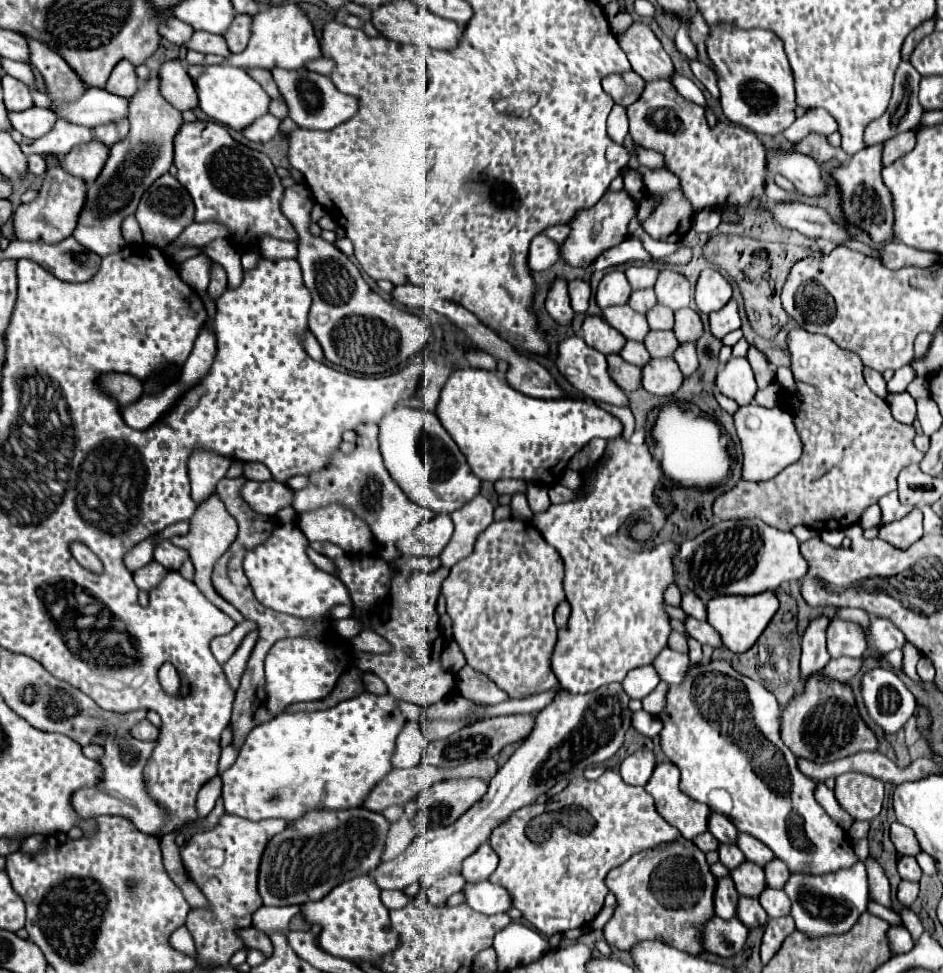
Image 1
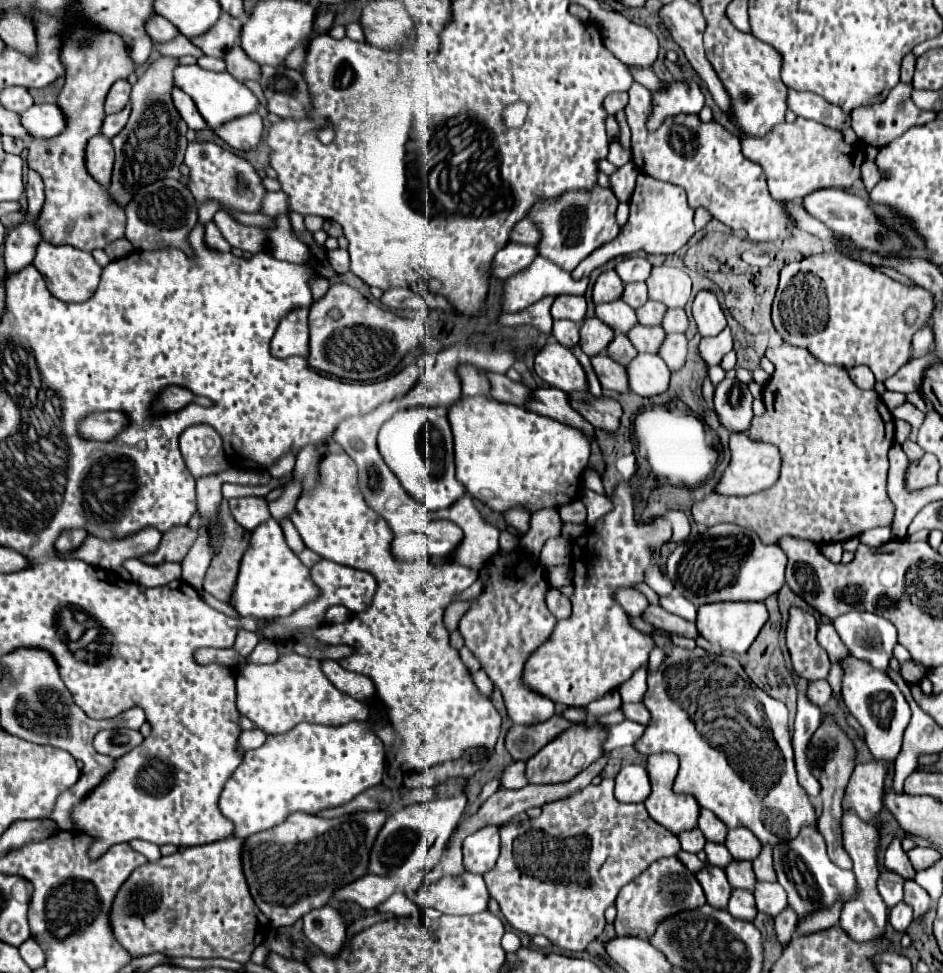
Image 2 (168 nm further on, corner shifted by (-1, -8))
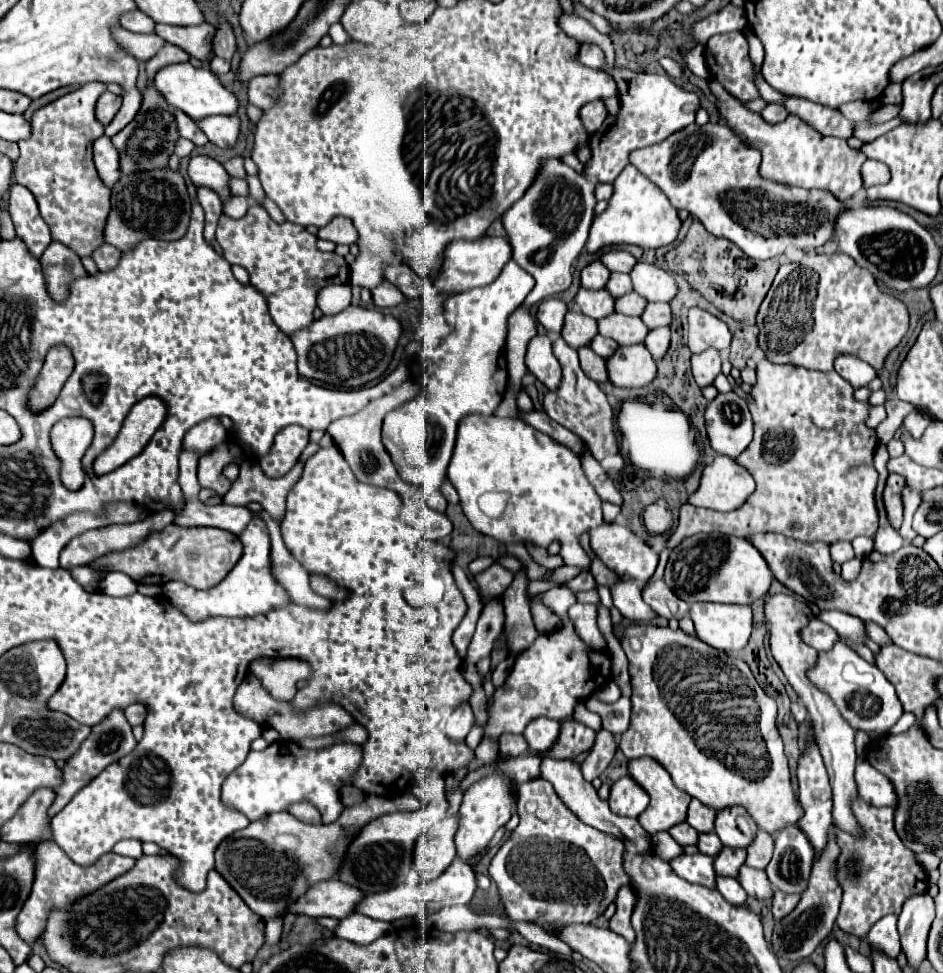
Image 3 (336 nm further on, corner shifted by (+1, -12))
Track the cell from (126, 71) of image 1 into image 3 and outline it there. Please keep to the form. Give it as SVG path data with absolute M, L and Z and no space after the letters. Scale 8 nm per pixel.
M110 91L102 93L102 97L96 103L96 117L98 117L98 121L102 125L108 125L112 121L112 117L118 113L120 105L122 105L122 97L120 95L114 95Z

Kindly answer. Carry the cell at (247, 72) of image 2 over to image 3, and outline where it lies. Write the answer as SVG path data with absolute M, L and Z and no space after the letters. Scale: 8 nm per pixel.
M220 23L218 25L218 31L216 31L216 41L214 41L214 55L218 57L224 57L226 61L230 61L236 53L236 39L234 39L234 33L230 29L228 23Z

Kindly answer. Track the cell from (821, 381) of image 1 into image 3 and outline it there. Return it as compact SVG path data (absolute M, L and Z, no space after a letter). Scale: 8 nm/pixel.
M852 355L838 357L834 361L834 369L838 373L836 371L822 373L804 367L776 365L768 359L762 359L758 363L756 367L758 381L752 387L754 403L748 405L754 417L754 439L744 449L744 453L736 457L736 461L748 467L748 471L756 477L756 491L740 509L730 513L698 509L690 503L682 505L676 535L690 537L696 533L724 533L748 539L756 533L772 531L804 543L822 541L832 545L838 541L852 541L858 535L872 537L876 533L878 509L874 491L878 483L878 473L874 469L872 457L878 447L878 437L876 431L866 425L870 405L854 399L854 389L868 385L876 377L876 373L866 361Z

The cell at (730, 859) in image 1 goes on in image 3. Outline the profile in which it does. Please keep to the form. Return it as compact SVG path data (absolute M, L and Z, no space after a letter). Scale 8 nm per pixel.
M702 833L696 847L700 849L700 853L710 855L710 857L716 857L716 853L720 853L720 849L722 849L722 843L716 837L716 833Z

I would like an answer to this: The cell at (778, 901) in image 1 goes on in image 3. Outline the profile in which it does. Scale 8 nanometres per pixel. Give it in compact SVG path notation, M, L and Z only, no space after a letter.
M744 865L744 867L740 869L738 881L740 881L740 885L744 887L744 891L746 891L750 897L754 897L754 899L758 899L758 901L768 901L768 899L772 899L774 887L772 887L772 883L768 881L766 871L752 869L752 867L746 867L746 865Z

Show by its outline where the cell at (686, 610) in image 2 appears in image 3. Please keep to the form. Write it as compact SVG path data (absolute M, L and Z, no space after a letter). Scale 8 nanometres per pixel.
M656 579L652 581L644 591L642 591L642 597L644 601L660 615L660 617L666 617L666 619L682 619L690 613L690 605L680 601L666 585L662 579Z

